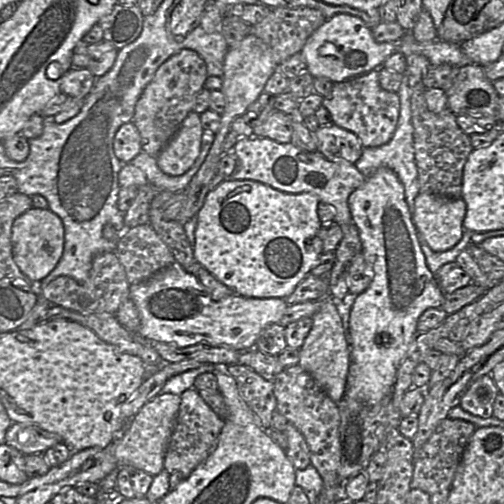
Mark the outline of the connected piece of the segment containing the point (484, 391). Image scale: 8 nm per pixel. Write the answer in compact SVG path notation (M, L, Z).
M491 375L476 380L462 397L460 406L466 412L481 418L493 416L494 401L499 394Z

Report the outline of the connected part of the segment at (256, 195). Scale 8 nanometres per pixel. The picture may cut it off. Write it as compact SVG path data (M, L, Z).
M225 180L209 190L197 214L194 257L236 295L286 299L310 274L323 252L323 241L318 237L322 226L318 216L319 202L311 193L290 194L254 180Z

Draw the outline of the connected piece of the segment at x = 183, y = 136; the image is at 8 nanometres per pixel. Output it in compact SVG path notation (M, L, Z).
M191 111L159 153L157 164L160 170L169 176L185 174L200 154L203 131L200 115Z

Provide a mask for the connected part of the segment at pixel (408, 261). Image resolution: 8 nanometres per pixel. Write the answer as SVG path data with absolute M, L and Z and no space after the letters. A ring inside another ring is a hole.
M387 167L378 168L361 187L349 195L348 205L352 222L359 232L362 253L371 272L371 283L364 292L354 298L349 313L350 365L345 396L372 406L392 392L398 368L418 334L419 317L428 308L439 308L444 301L445 293L426 265L419 243L419 233L405 199L404 186L393 170Z

